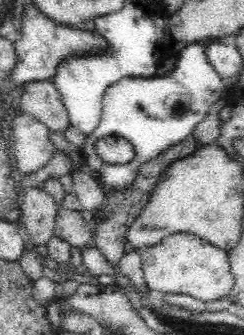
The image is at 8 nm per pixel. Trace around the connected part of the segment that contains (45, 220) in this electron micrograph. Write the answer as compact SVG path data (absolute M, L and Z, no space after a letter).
M39 187L20 195L19 223L32 248L46 244L53 237L58 207L53 197Z

